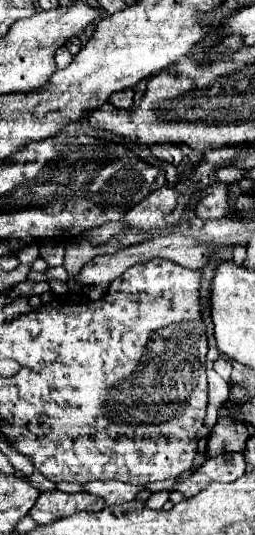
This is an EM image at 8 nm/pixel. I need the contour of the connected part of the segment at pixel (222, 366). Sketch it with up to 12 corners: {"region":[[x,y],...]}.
{"region":[[219,356],[213,364],[221,378],[229,380],[231,362]]}

